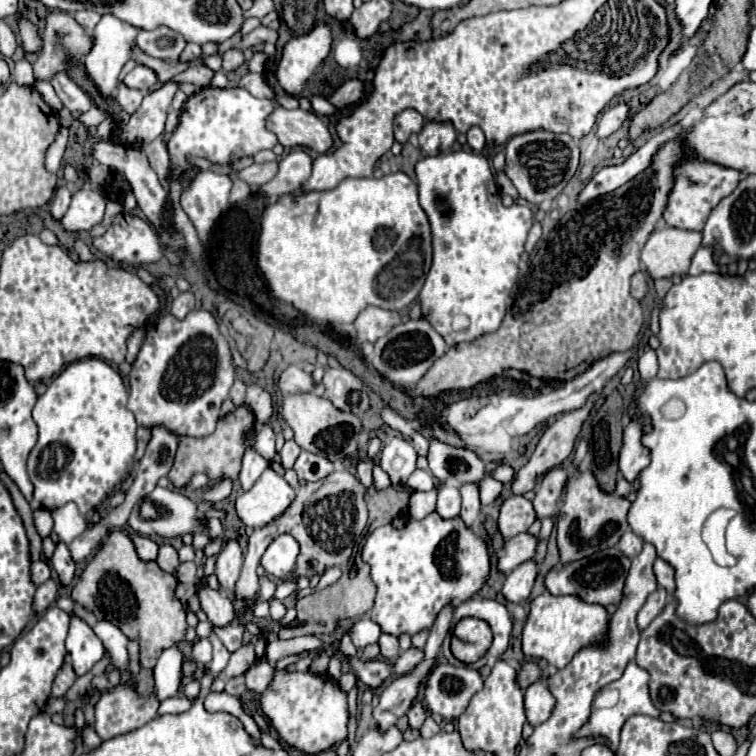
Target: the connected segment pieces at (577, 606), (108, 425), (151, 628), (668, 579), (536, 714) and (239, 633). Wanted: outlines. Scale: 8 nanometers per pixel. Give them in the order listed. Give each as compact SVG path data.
M543 593L529 603L529 617L523 627L523 653L525 657L547 661L553 669L563 669L581 647L603 641L607 625L609 613L601 605L589 605L575 595Z
M87 357L67 365L37 399L33 419L39 427L39 441L27 459L27 473L33 483L33 499L53 511L67 501L75 501L81 515L93 511L127 475L129 463L137 449L137 422L127 409L127 389L117 369L97 357Z
M113 529L87 563L77 585L73 587L71 599L95 615L95 619L115 623L127 639L137 641L141 667L153 669L163 649L169 649L185 639L187 623L183 603L175 597L177 583L177 577L161 571L155 561L141 561L135 555L131 539L123 531Z
M657 559L657 561L653 563L653 573L655 573L657 585L659 585L661 589L665 589L665 591L669 591L669 593L675 591L675 583L673 583L675 571L673 571L673 567L669 567L669 563L665 563L663 559Z
M537 681L525 689L525 715L533 727L549 719L553 707L555 699L549 693L545 681Z
M233 623L233 625L223 627L223 629L217 629L217 627L213 627L213 629L229 651L239 649L239 643L243 641L243 633L245 633L245 623Z

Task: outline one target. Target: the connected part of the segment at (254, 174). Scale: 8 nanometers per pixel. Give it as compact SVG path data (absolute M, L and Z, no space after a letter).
M277 161L261 163L261 165L253 163L251 167L239 171L239 179L243 179L249 187L257 187L257 185L263 185L263 183L271 181L273 175L277 175L277 167L279 167Z

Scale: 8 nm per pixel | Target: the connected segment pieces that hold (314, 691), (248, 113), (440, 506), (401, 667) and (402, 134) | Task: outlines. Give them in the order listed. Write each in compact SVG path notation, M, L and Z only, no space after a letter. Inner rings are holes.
M273 667L273 679L265 691L257 695L257 707L267 717L279 741L303 755L317 755L339 745L347 737L349 705L347 693L329 675L313 675L309 671L287 671Z
M203 87L195 91L183 105L179 125L167 139L169 151L169 181L179 181L185 173L193 169L191 157L203 157L219 165L231 165L237 159L253 157L263 149L273 149L277 137L265 127L265 119L273 113L275 105L269 99L257 99L247 89L231 87ZM183 161L185 165L175 165Z
M441 487L439 493L437 493L437 507L435 507L435 513L441 515L443 519L451 519L451 517L457 517L461 511L461 495L459 495L459 489L457 487Z
M411 647L411 649L403 651L403 653L399 653L399 657L395 659L395 673L397 675L409 673L417 663L421 663L421 659L423 659L423 649Z
M405 109L401 111L397 117L395 117L395 139L399 143L405 143L409 139L411 133L419 133L421 127L423 127L425 119L415 111L415 109Z

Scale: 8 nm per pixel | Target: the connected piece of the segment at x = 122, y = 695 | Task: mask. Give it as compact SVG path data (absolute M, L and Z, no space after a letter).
M119 683L113 691L103 693L99 703L95 705L95 727L85 727L83 737L85 737L85 746L91 749L97 749L98 743L105 739L113 739L113 735L125 735L129 731L135 731L137 727L143 727L145 723L155 719L159 701L155 699L155 695L143 697L139 695L133 687L125 687L123 683Z

